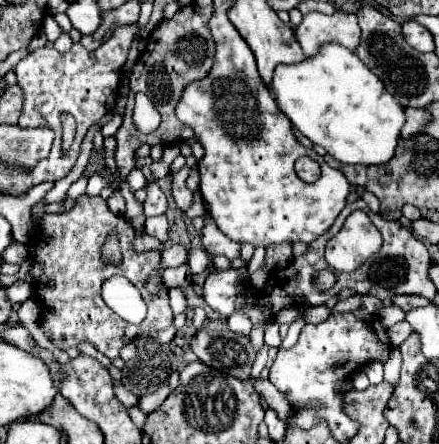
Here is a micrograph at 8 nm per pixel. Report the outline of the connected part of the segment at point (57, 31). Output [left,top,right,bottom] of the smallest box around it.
[43,16,63,42]

